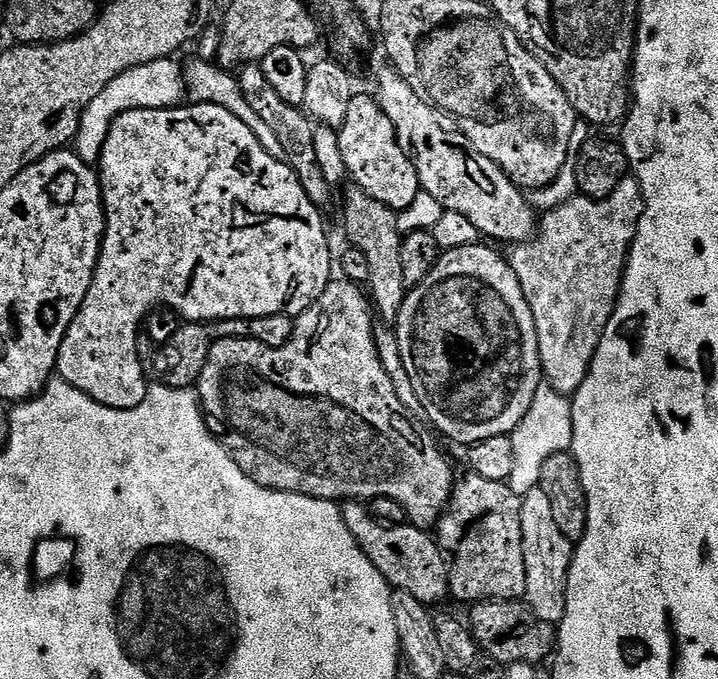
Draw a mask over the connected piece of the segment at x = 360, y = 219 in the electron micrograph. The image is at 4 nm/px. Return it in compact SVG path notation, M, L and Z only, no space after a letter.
M348 186L344 190L344 228L348 231L347 243L366 254L370 268L366 288L370 293L375 315L383 323L395 325L402 310L402 302L410 291L406 278L402 278L402 231L400 232L400 224L396 221L397 209L378 202L378 198L366 194L366 190L361 188Z

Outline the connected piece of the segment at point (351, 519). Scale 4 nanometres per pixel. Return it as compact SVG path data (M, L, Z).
M350 500L343 505L344 521L354 534L358 546L374 562L374 566L387 578L395 591L414 594L418 602L435 606L445 595L449 595L448 566L440 545L425 529L411 522L385 524L372 513L367 503Z

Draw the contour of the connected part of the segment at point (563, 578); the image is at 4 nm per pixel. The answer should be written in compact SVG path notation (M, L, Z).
M540 487L522 497L522 540L526 558L526 590L523 599L533 614L542 622L556 626L564 617L568 571L572 565L573 541L562 534L558 522L554 522L554 510L546 490Z

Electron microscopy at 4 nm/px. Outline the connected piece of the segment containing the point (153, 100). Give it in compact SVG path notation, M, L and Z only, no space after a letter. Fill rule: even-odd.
M156 59L131 70L126 70L110 82L98 97L83 112L79 132L74 141L74 150L87 164L95 165L105 144L110 126L123 112L132 109L164 109L179 107L185 97L185 71L183 65L175 59Z

